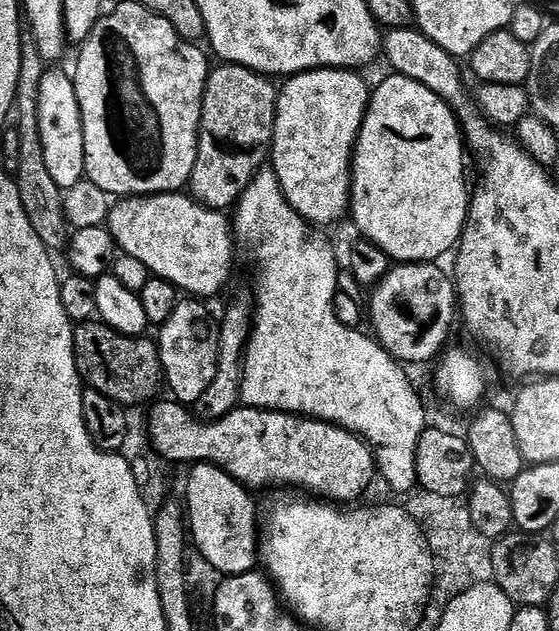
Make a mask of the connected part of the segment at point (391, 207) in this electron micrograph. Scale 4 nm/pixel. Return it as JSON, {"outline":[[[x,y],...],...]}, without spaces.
{"outline":[[[389,74],[389,77],[381,85],[372,89],[369,97],[369,109],[365,112],[363,126],[357,135],[357,145],[353,147],[353,187],[351,189],[351,220],[361,231],[360,235],[366,240],[370,240],[375,246],[379,246],[389,256],[390,261],[403,264],[419,264],[422,262],[440,261],[440,256],[445,256],[456,249],[461,232],[465,229],[465,219],[469,216],[469,201],[471,199],[471,188],[465,185],[465,152],[467,144],[463,139],[463,128],[459,123],[459,116],[454,109],[449,107],[449,103],[443,98],[439,98],[423,82],[415,82],[406,76]]]}

